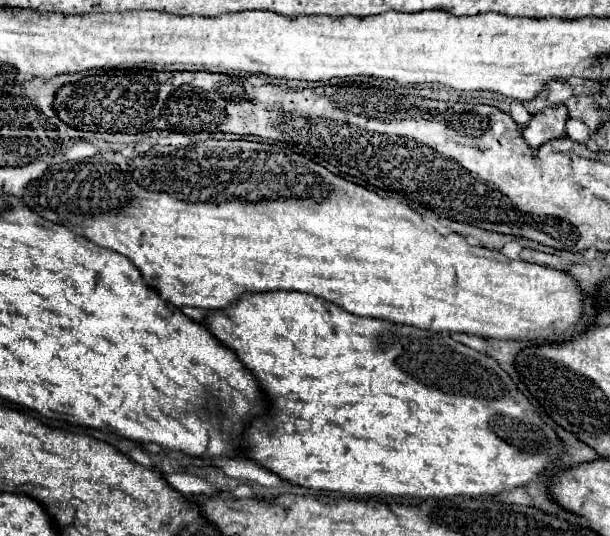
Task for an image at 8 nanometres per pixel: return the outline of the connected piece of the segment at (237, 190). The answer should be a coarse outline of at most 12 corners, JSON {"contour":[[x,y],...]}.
{"contour":[[276,145],[50,165],[22,201],[176,307],[302,291],[546,343],[564,271]]}

